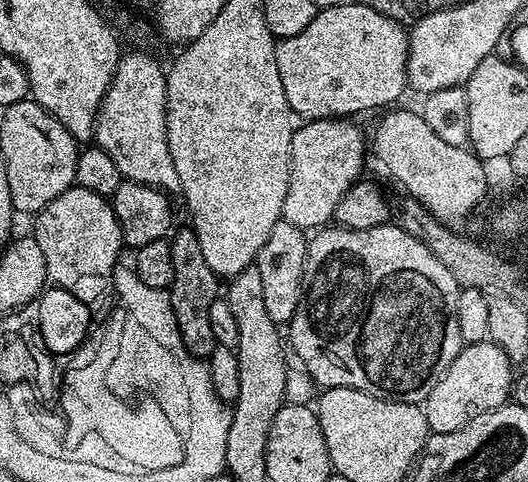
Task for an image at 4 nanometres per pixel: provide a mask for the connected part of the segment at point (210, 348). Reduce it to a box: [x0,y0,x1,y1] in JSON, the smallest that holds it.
[167,227,219,358]

